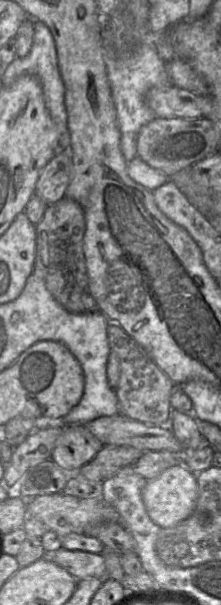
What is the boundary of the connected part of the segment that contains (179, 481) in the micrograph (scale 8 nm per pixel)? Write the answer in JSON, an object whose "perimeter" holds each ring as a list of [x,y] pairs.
{"perimeter":[[[184,463],[170,467],[157,478],[148,480],[142,492],[143,502],[151,520],[160,528],[170,528],[189,517],[196,505],[198,485],[196,474]]]}

